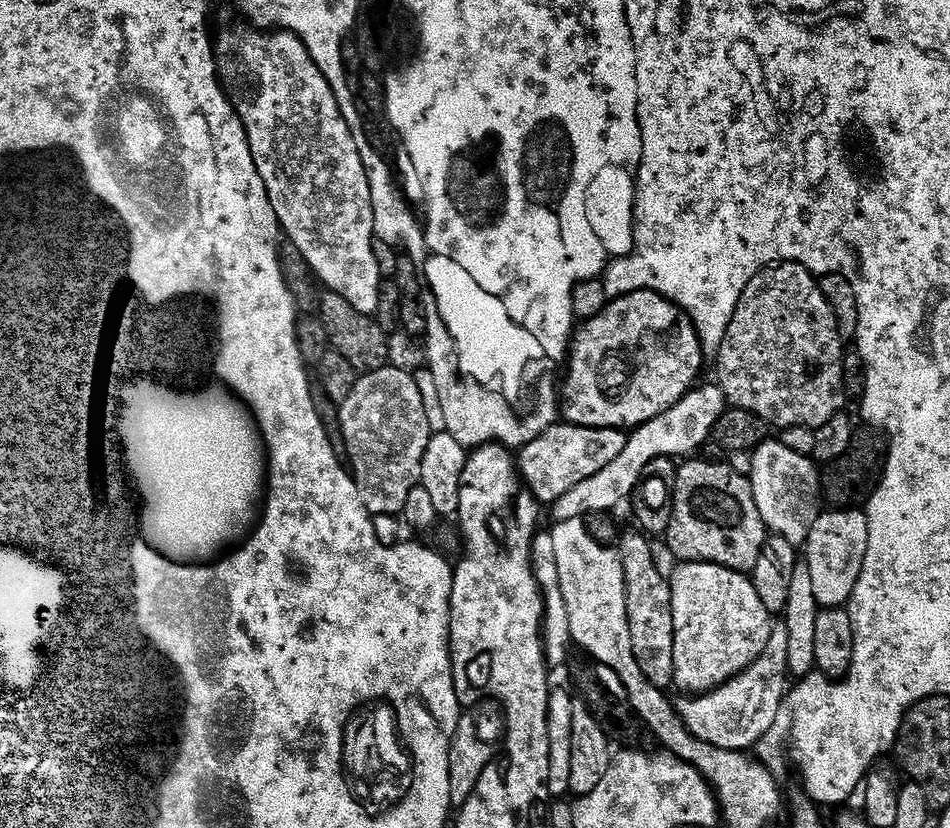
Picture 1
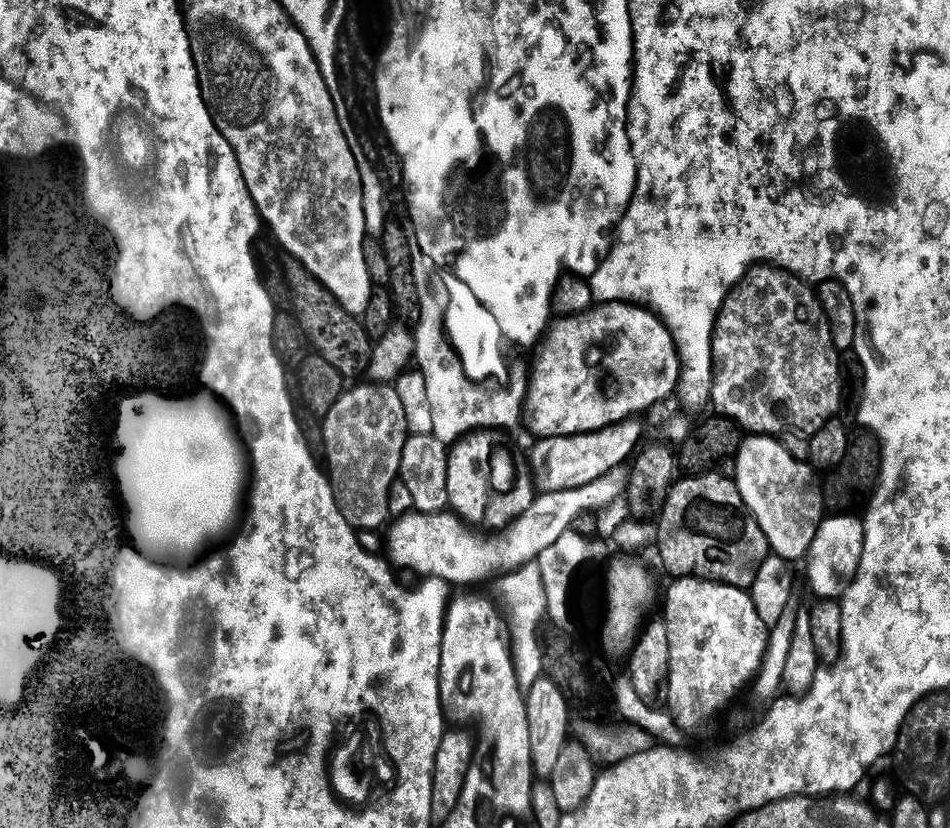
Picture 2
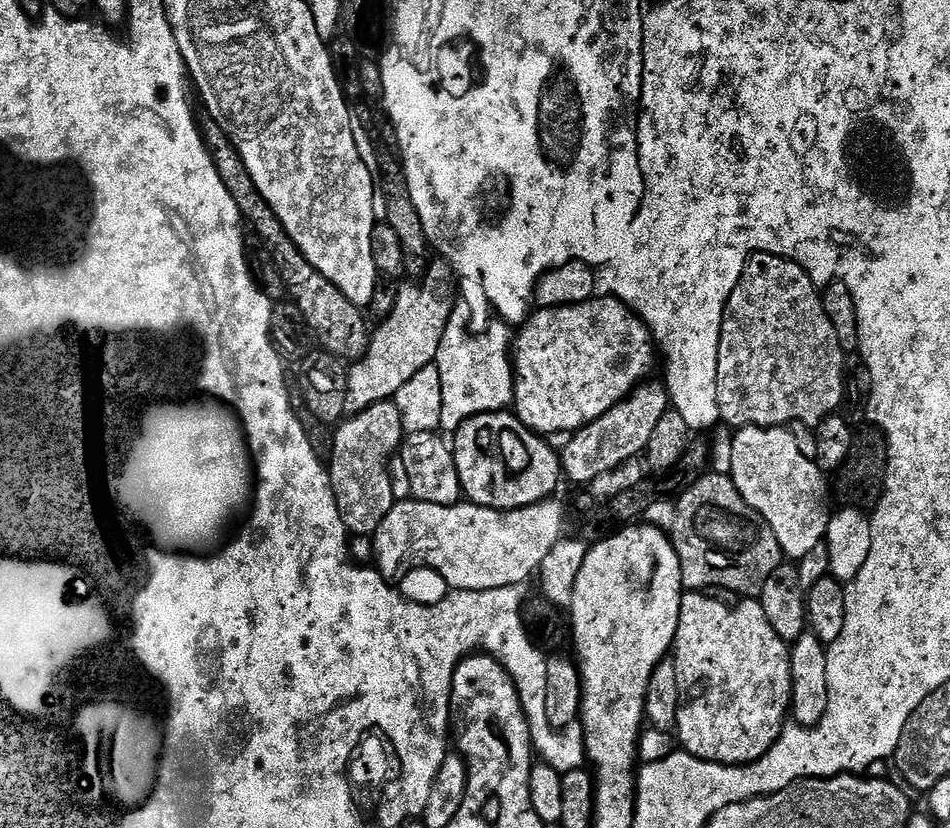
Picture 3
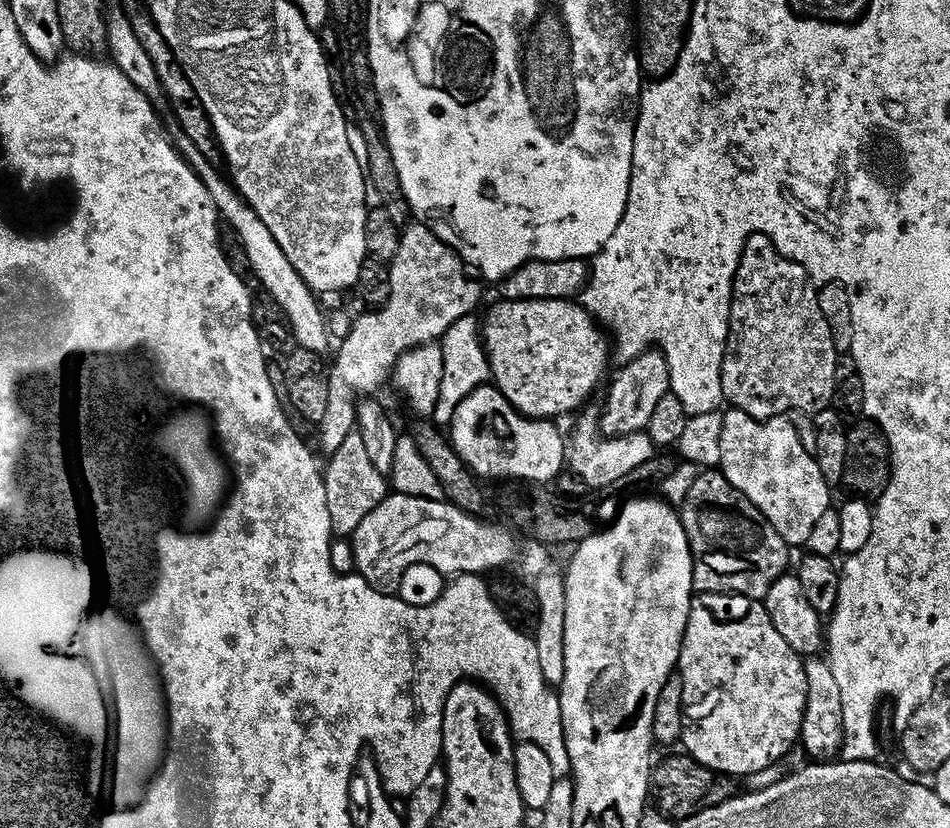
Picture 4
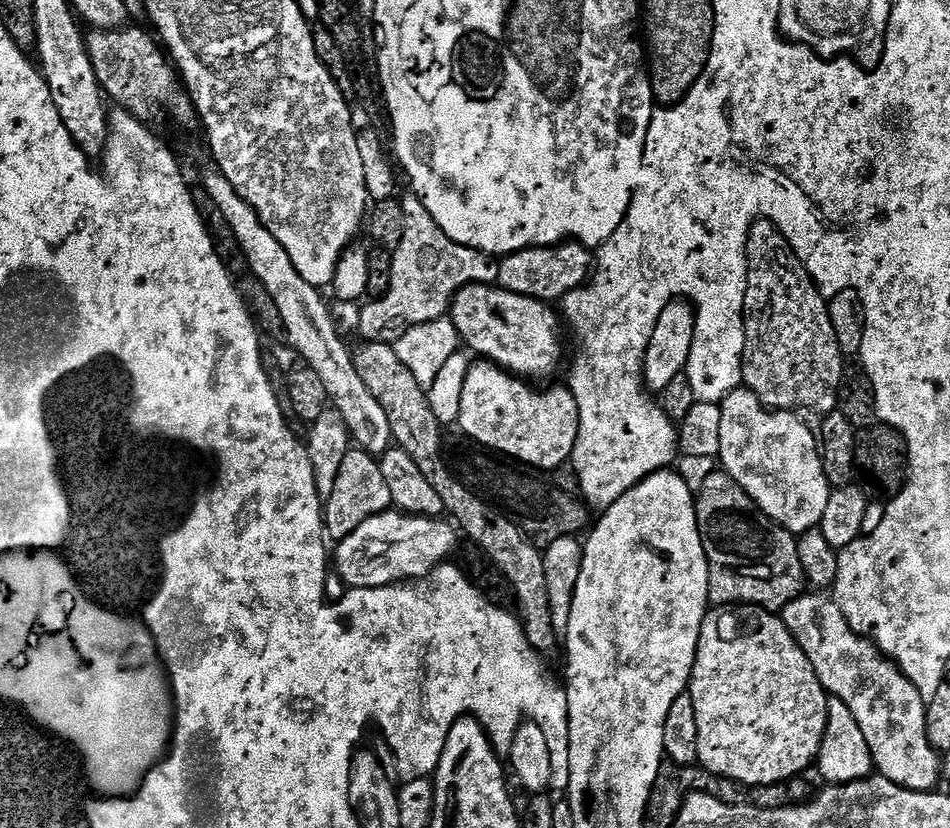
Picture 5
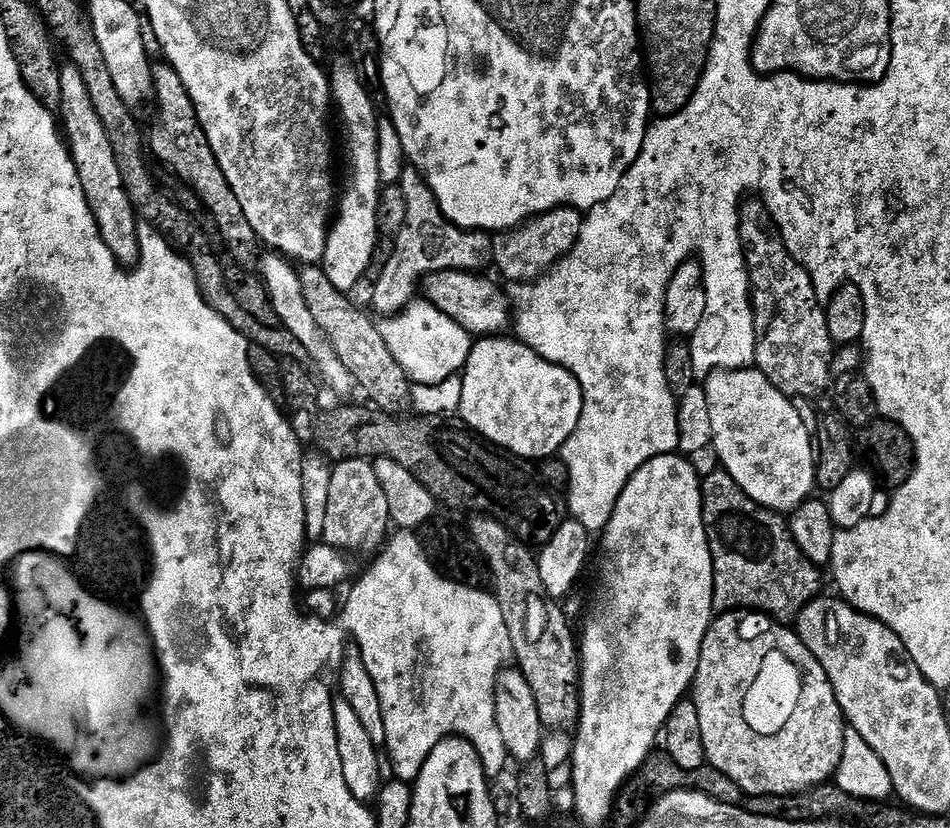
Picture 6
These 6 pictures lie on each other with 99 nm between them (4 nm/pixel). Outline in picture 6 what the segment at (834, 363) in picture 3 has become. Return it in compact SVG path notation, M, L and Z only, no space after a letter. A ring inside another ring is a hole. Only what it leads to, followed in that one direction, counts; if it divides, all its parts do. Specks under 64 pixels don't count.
M745 203L740 209L740 243L746 246L750 303L756 314L754 364L771 380L775 388L780 389L789 398L820 396L827 388L829 391L834 380L834 341L828 329L828 314L822 307L821 297L814 290L810 274L789 254L783 239L775 231L768 232L767 226L764 225L765 217L762 215L761 205L756 204Z

